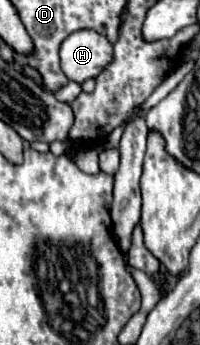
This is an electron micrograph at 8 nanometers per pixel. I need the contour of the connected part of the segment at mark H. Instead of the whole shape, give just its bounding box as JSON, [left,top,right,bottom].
[60,31,114,83]

